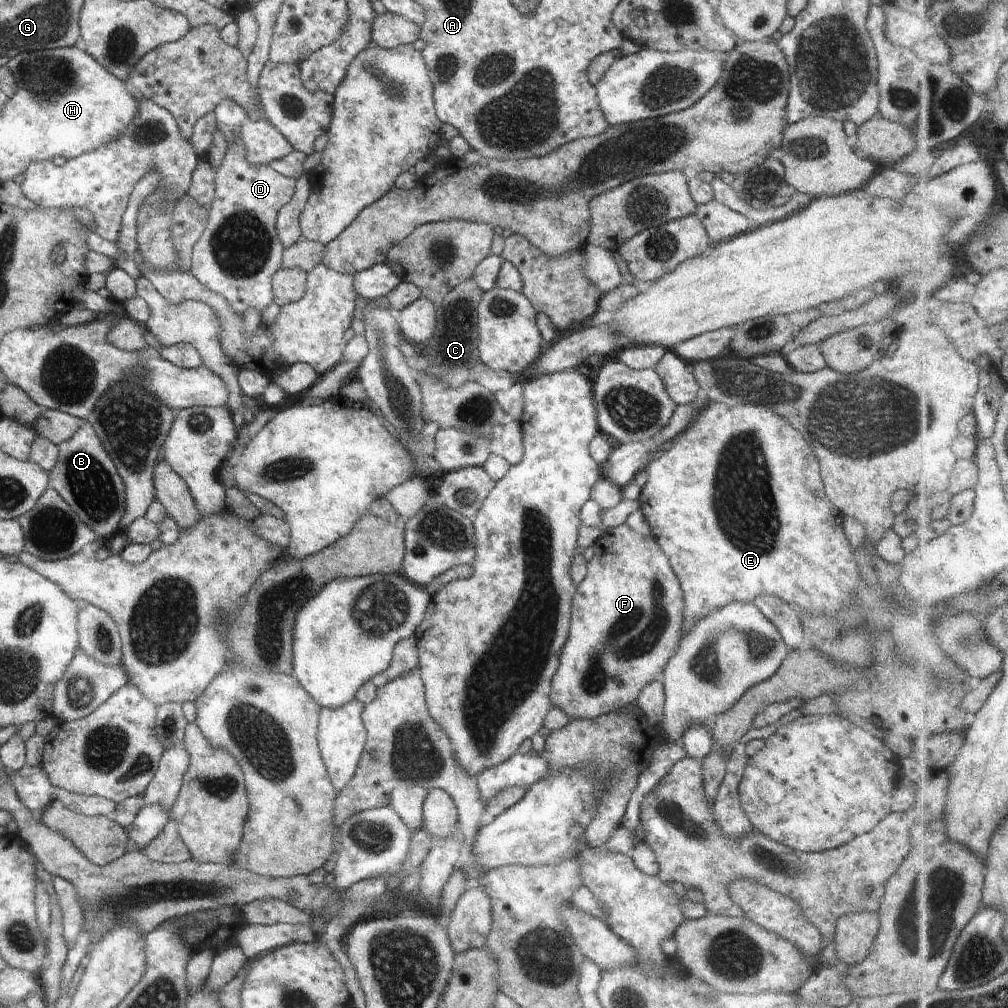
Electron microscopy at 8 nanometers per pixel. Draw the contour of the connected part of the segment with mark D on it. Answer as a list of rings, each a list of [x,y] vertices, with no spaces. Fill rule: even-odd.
[[[235,139],[232,143],[228,142],[227,151],[216,169],[215,176],[215,197],[211,204],[211,211],[209,212],[209,221],[207,222],[206,228],[202,233],[202,236],[195,242],[192,254],[191,254],[191,267],[189,270],[190,274],[193,274],[204,286],[207,286],[212,292],[219,294],[228,301],[228,304],[241,315],[248,308],[256,309],[262,312],[265,308],[274,302],[273,299],[273,288],[272,288],[272,277],[274,273],[279,269],[283,268],[283,252],[284,248],[276,232],[276,217],[280,212],[280,209],[290,202],[292,195],[294,194],[295,187],[297,186],[297,180],[282,176],[278,171],[275,171],[268,165],[252,166],[248,164],[244,154],[243,142],[240,139]]]

